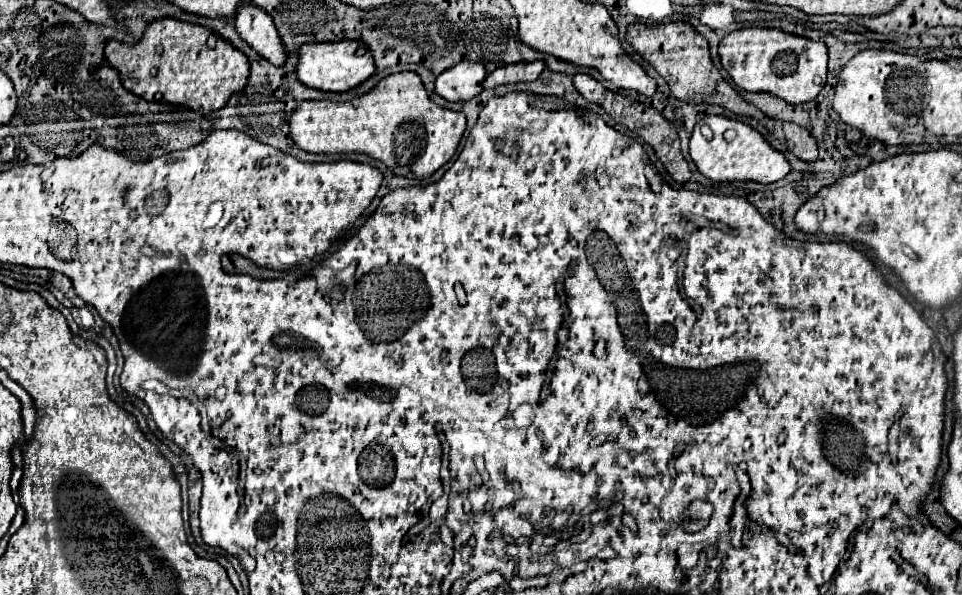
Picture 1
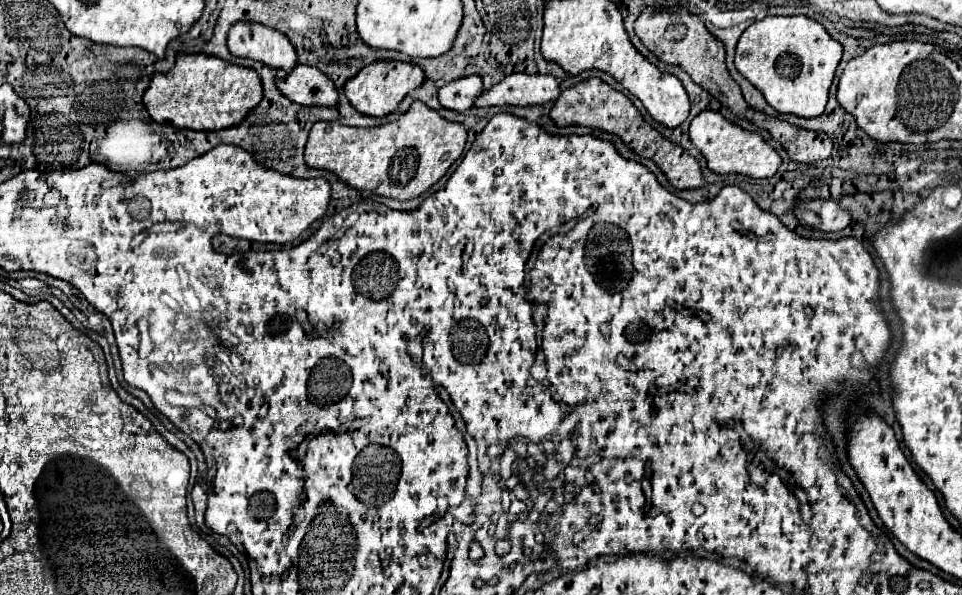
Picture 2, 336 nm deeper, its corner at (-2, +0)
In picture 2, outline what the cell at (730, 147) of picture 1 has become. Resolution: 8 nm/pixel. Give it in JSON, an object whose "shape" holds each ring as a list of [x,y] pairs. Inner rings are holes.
{"shape":[[[703,111],[693,119],[689,137],[691,137],[691,143],[707,159],[707,167],[713,173],[721,173],[721,175],[741,173],[753,179],[763,179],[763,177],[773,177],[781,167],[779,153],[761,135],[741,129],[739,125],[727,121],[721,113],[715,113],[715,111]]]}

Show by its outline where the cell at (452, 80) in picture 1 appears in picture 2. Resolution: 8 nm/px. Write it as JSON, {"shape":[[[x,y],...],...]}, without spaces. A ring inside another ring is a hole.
{"shape":[[[469,75],[465,79],[457,79],[439,89],[439,103],[451,111],[467,111],[473,107],[477,95],[481,95],[483,81],[479,75]]]}

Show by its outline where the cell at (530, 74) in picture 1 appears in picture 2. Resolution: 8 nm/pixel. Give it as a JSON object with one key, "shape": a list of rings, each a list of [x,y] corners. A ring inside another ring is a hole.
{"shape":[[[513,73],[495,85],[491,91],[481,93],[475,99],[475,107],[503,107],[503,105],[545,105],[559,97],[561,89],[553,75],[527,75]]]}

